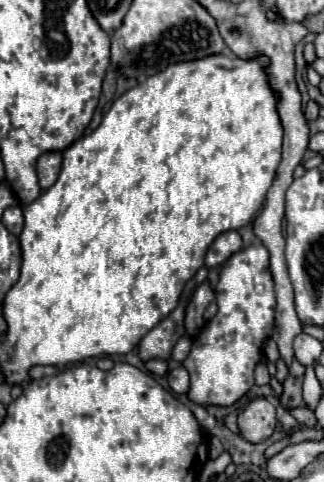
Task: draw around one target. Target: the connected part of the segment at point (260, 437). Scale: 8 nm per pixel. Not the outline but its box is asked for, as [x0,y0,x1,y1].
[237,397,275,443]

